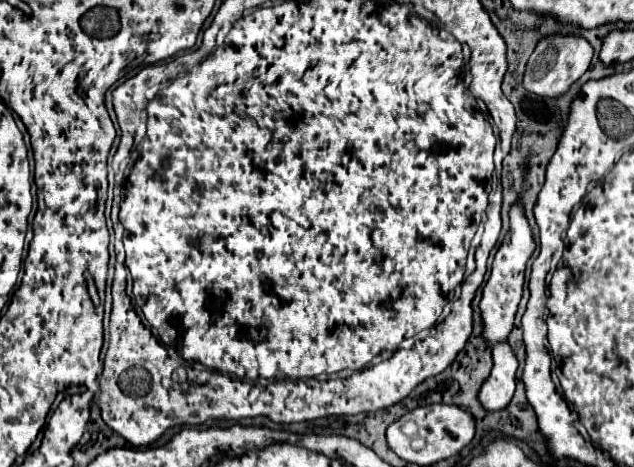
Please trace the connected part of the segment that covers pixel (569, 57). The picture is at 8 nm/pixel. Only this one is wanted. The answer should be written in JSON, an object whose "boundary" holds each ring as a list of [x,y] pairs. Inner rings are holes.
{"boundary":[[[576,36],[542,38],[528,60],[522,86],[532,94],[558,98],[566,94],[570,86],[590,68],[590,60],[592,60],[592,46],[584,38],[576,38]]]}

